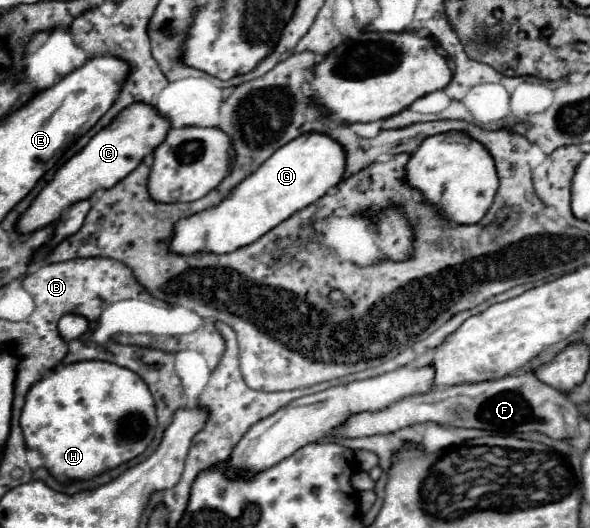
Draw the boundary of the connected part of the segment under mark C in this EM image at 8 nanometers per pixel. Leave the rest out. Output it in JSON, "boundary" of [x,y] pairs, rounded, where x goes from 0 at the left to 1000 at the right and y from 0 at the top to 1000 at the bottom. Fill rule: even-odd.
{"boundary":[[[234,191],[231,199],[220,199],[217,206],[203,210],[183,241],[166,248],[136,290],[119,297],[92,328],[88,343],[78,347],[78,354],[54,381],[54,388],[34,407],[34,415],[27,422],[27,438],[34,445],[51,445],[64,434],[85,430],[125,384],[153,377],[166,358],[193,354],[203,339],[210,339],[217,328],[224,328],[247,294],[261,290],[261,282],[278,267],[285,248],[288,248],[285,225],[275,222],[258,199],[251,199],[244,191]]]}

